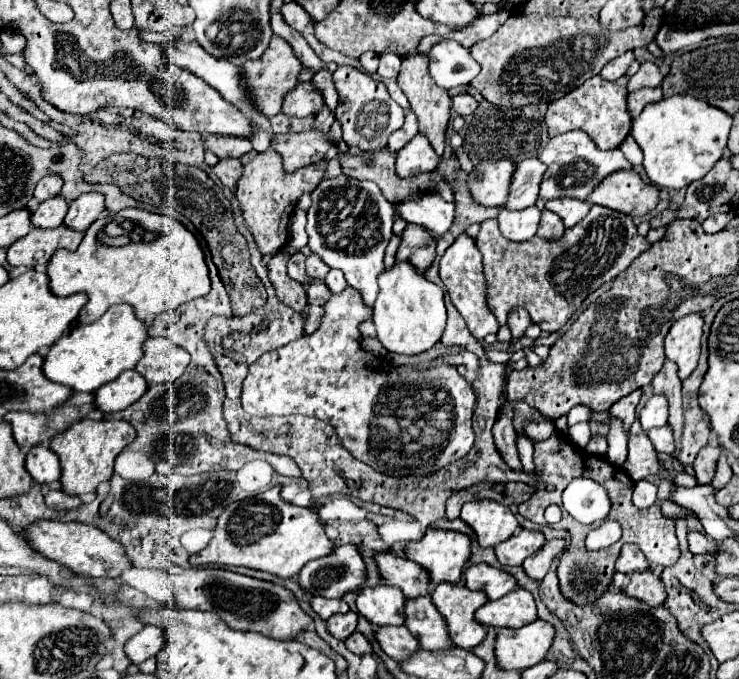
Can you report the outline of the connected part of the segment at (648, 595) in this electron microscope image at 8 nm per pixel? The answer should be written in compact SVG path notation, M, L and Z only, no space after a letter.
M650 568L640 570L640 572L632 572L630 574L630 586L626 588L626 592L628 592L628 596L640 598L640 600L648 602L650 606L664 604L664 598L666 598L662 578L656 576Z

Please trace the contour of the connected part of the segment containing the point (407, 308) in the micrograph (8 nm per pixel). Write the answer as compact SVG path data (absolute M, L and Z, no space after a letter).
M408 260L402 262L394 262L392 268L384 268L378 276L378 298L374 302L374 326L376 326L376 334L378 340L382 342L382 346L390 352L396 354L420 354L424 350L430 350L442 336L444 332L444 324L446 324L446 306L444 306L444 292L440 286L436 286L434 282L426 280Z

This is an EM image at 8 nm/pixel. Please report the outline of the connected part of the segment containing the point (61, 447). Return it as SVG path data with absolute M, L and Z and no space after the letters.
M80 420L68 430L56 434L50 440L50 448L58 454L62 464L62 488L68 494L80 496L96 492L100 482L106 482L114 474L116 456L136 438L136 430L126 420Z

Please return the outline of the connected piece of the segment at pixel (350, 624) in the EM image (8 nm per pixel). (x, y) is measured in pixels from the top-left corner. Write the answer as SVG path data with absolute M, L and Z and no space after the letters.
M346 612L346 614L334 614L332 618L328 618L326 626L328 626L328 632L340 640L346 640L354 630L356 630L356 624L358 624L358 614L356 612Z

